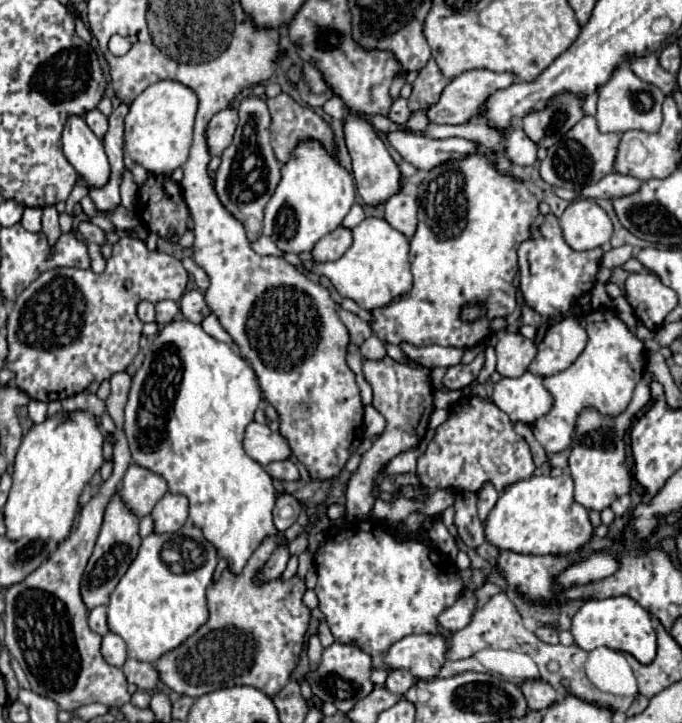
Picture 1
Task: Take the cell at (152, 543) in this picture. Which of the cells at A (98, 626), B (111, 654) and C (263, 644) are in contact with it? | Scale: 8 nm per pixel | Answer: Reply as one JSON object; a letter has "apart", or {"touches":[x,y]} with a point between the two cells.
{"A":{"touches":[106,619]},"B":{"touches":[122,640]},"C":{"touches":[197,630]}}

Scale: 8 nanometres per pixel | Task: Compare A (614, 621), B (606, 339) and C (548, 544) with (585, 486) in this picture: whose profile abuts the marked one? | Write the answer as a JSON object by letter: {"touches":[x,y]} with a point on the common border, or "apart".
{"A":"apart","B":{"touches":[582,410]},"C":{"touches":[573,490]}}

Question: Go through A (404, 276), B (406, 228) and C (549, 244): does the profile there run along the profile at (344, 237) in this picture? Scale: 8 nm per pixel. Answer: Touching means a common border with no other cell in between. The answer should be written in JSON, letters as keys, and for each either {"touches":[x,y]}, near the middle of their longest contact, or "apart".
{"A":{"touches":[342,253]},"B":"apart","C":"apart"}

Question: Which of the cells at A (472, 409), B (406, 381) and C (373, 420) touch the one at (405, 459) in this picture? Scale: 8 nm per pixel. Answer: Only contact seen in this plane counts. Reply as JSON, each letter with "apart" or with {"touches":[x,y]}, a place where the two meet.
{"A":{"touches":[415,464]},"B":{"touches":[393,458]},"C":"apart"}

